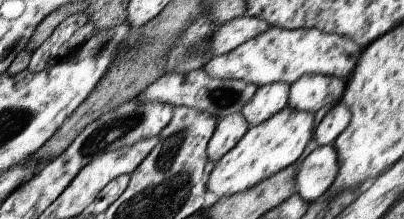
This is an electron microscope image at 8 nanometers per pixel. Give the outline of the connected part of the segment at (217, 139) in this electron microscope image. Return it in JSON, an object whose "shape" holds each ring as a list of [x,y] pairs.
{"shape":[[[242,113],[231,114],[221,119],[215,127],[215,132],[207,145],[208,160],[217,162],[225,156],[247,134],[250,129]]]}

